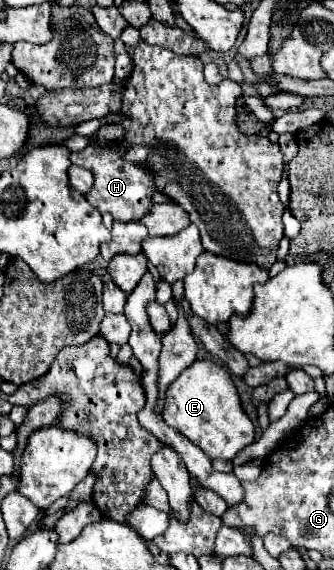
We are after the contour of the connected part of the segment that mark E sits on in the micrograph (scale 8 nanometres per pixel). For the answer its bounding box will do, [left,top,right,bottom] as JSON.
[162,359,254,459]

